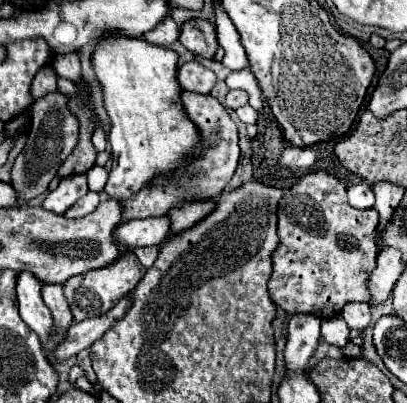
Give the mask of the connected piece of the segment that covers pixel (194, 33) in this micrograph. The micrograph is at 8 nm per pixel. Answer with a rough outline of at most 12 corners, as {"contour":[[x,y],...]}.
{"contour":[[193,17],[179,41],[201,57],[217,53],[213,21]]}

